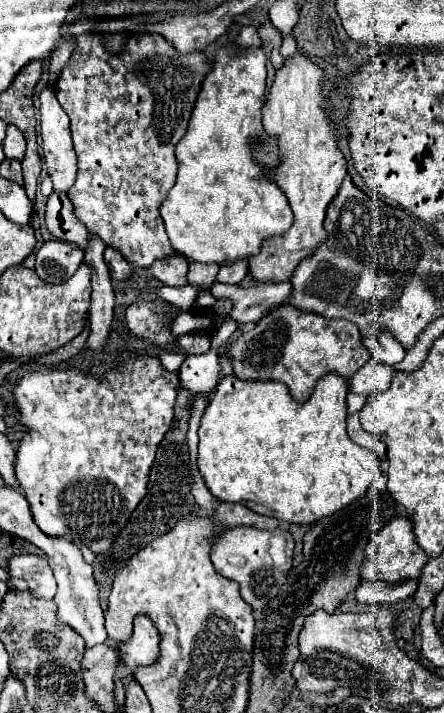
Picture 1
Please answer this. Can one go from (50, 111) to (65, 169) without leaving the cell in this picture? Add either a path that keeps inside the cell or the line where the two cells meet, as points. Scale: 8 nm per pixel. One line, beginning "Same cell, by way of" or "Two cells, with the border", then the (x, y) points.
Same cell, by way of (61, 140)

